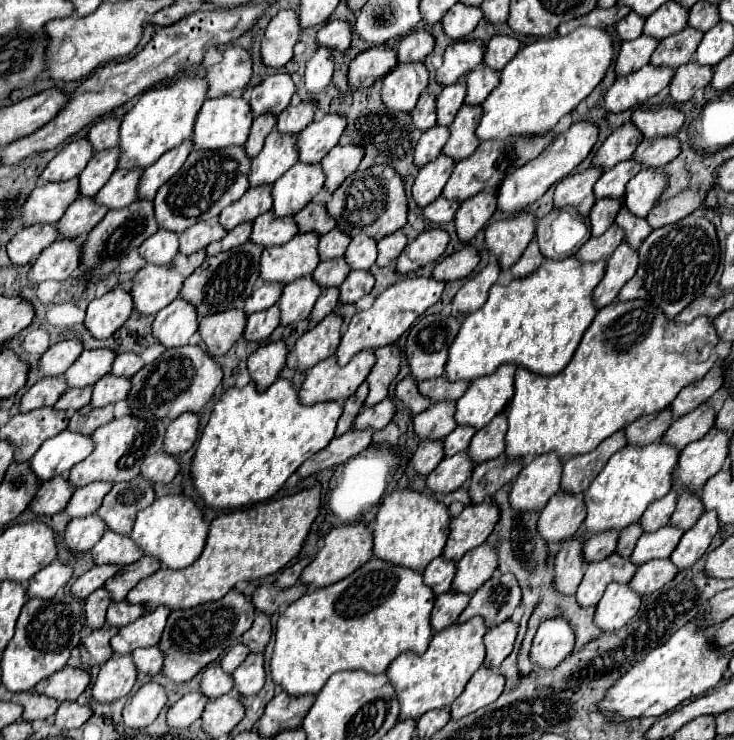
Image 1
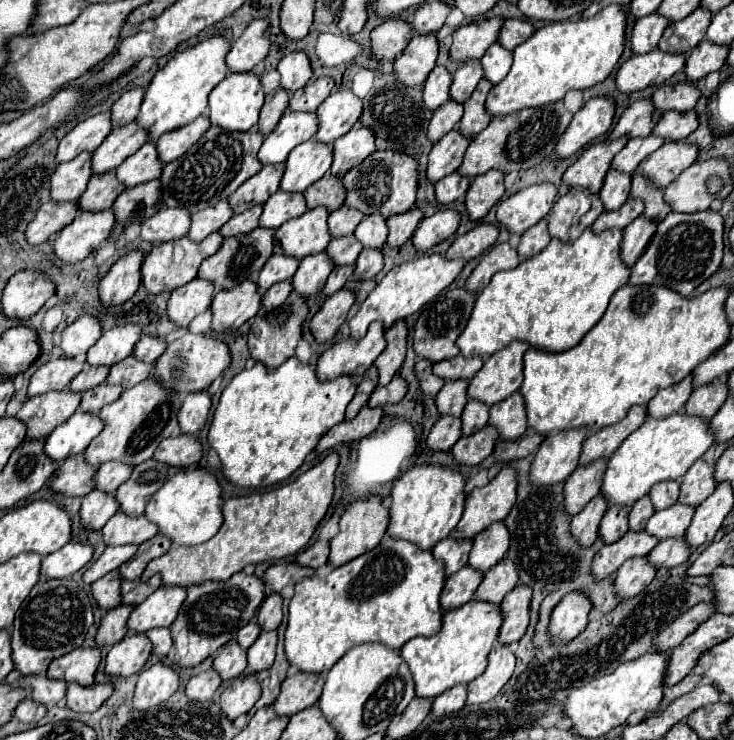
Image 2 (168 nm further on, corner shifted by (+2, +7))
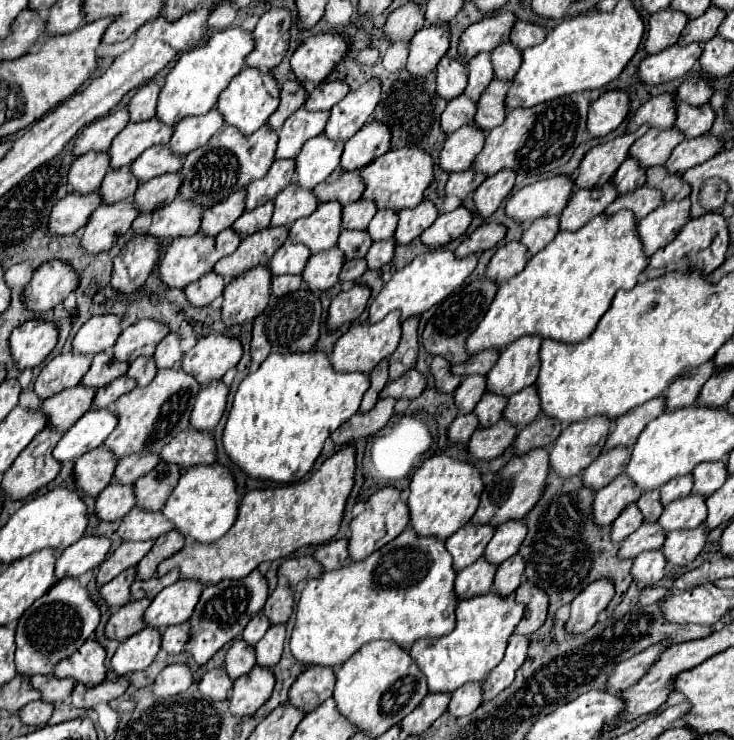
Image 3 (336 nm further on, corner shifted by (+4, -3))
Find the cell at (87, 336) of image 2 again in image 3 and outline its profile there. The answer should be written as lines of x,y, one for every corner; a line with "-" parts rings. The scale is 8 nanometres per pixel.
103,314
103,316
93,316
87,320
77,336
73,338
73,352
81,354
97,354
103,350
109,350
115,346
119,334
121,334
121,318
113,314

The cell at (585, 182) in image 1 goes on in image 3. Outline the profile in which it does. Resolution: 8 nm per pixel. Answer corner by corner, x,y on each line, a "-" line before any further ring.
641,126
635,132
627,132
613,140
593,146
585,154
585,158
579,166
579,172
575,176
575,186
577,188
597,188
597,186
611,182
619,164
629,156
631,144
637,138
641,138
647,130
649,130
649,126

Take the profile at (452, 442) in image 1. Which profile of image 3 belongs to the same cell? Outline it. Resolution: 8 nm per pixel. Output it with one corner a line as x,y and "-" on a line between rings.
485,394
481,398
481,402
477,404
477,408
475,408
475,414
479,416
481,428
497,424
501,420
501,416
503,416
505,406
507,406
507,398
501,398
497,394

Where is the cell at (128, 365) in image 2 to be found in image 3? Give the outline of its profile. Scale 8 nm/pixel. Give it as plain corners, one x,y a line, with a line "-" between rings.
137,358
131,362
131,368
127,372
127,376
135,378
139,386
147,386
157,374
157,366
153,362
153,358

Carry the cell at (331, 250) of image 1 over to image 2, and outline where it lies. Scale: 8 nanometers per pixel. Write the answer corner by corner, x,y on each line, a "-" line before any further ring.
341,206
339,210
329,214
329,232
331,232
333,238
349,236
349,234
355,232
355,228
359,226
361,220
363,220
363,214
359,210

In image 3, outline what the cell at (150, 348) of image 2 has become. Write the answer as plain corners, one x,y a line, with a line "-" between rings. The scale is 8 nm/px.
169,334
161,340
161,344
157,346
155,350
155,362
157,362
157,368
171,368
175,366
177,362
181,362
183,358
183,350
179,346
181,338
177,334

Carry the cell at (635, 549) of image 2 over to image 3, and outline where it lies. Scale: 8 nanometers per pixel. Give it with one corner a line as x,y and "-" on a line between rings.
645,522
637,532
633,532
629,538
625,538
619,556
621,558
635,558
645,550
659,550
665,542
665,530
657,526
657,522

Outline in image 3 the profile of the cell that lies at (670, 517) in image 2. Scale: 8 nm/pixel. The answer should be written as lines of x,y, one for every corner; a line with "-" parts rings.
691,492
687,498
673,500
669,506
665,506
659,524
671,532
679,528
695,528
707,518
707,506
705,506
705,496

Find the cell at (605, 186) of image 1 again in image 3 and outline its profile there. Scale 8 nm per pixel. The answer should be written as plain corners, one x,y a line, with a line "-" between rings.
651,128
643,138
639,138
633,146
631,146
631,156
637,158
641,162
641,166
657,166
657,164
665,164
669,154
673,152
673,148
683,142
685,136
675,130
659,130
659,128

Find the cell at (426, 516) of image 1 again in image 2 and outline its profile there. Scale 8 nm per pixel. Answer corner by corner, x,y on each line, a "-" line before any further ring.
435,464
413,466
393,484
387,536
409,540
417,544
421,550
431,550
439,540
447,538
451,530
457,526
463,514
463,506
465,482
461,474

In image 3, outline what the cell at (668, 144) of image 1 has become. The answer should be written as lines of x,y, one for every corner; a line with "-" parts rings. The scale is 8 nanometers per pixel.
681,104
677,108
677,122
675,128
681,130
687,138
697,138
705,132
711,130
715,122
715,112
709,104
705,106
689,106
689,104

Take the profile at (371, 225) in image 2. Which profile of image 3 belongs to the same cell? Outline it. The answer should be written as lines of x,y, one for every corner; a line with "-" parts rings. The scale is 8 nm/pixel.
377,210
373,220
367,226
367,232
373,240
387,240
395,234
399,214
395,210

